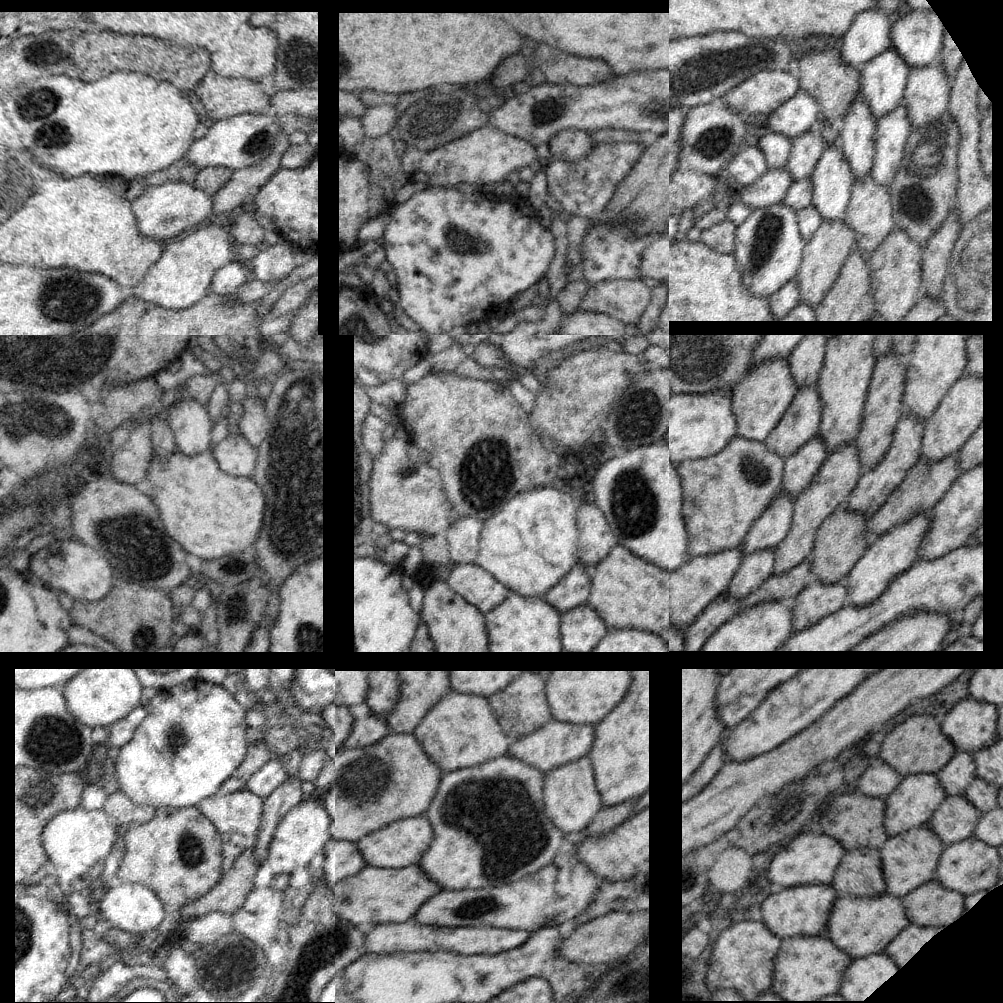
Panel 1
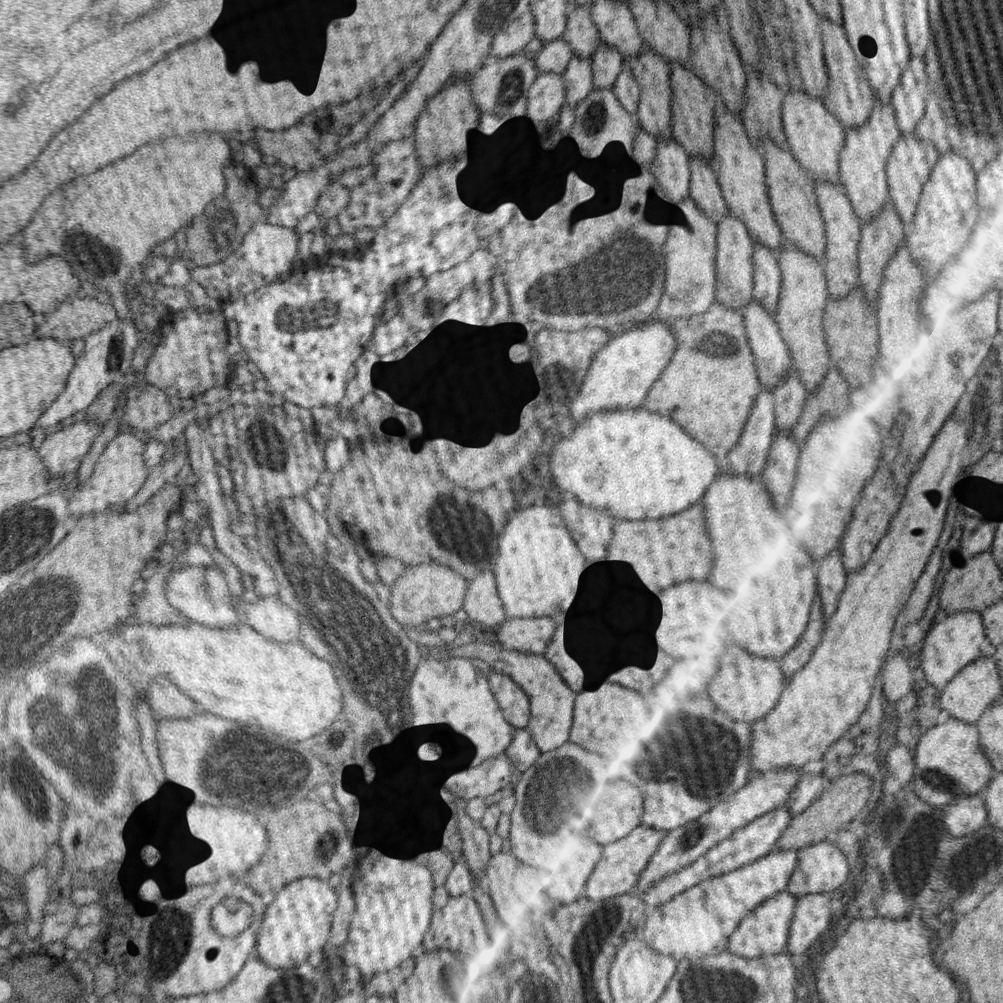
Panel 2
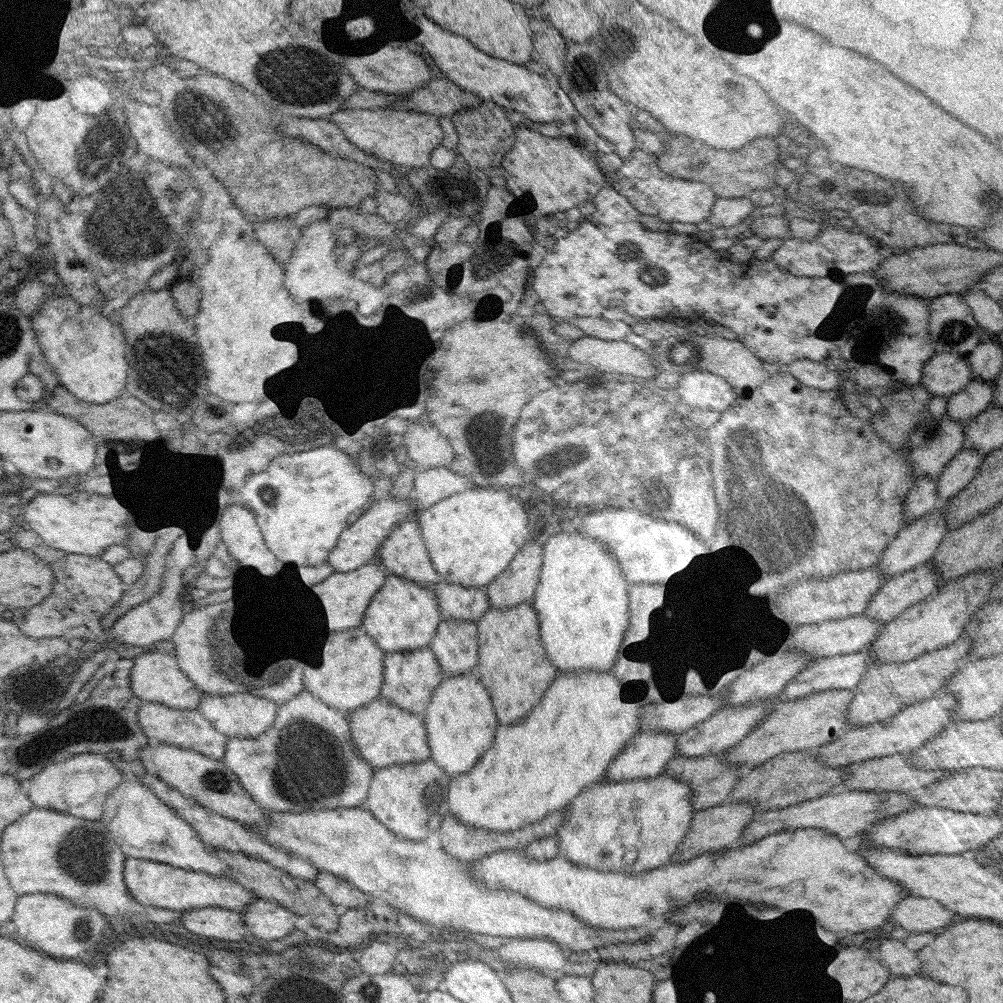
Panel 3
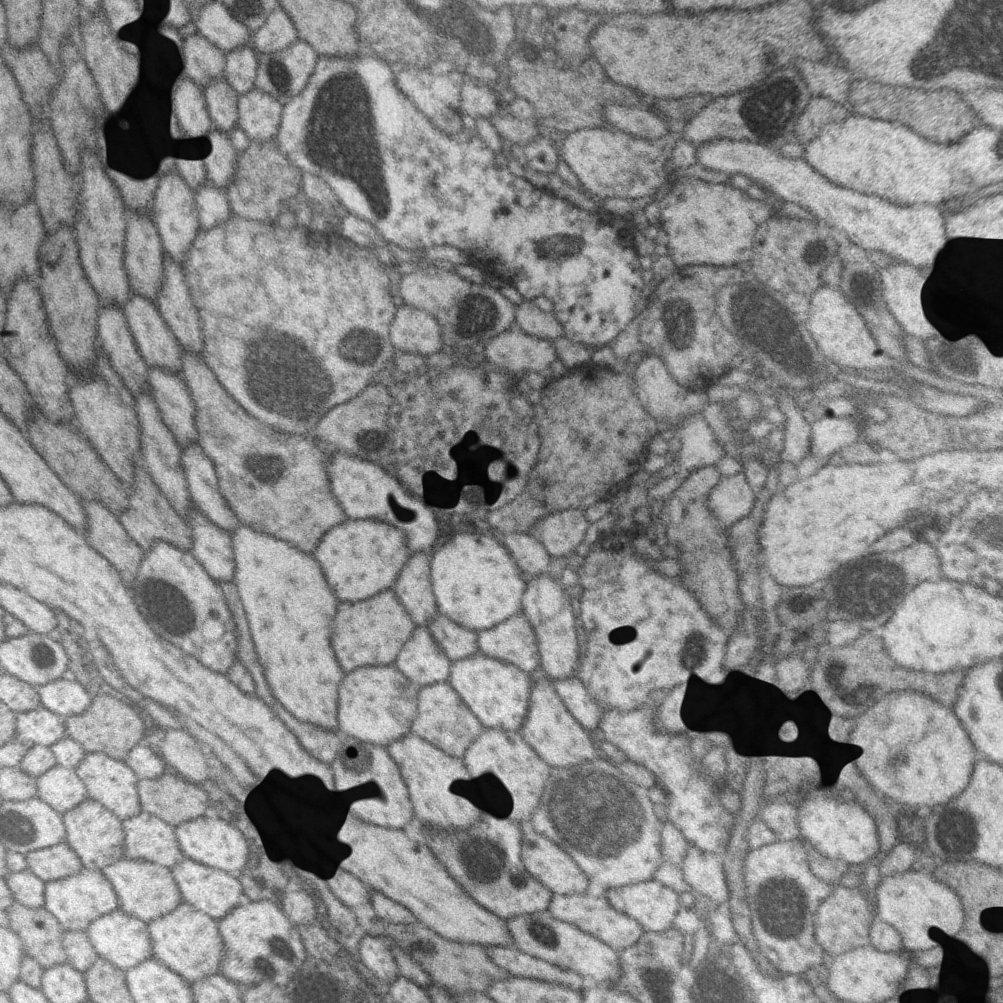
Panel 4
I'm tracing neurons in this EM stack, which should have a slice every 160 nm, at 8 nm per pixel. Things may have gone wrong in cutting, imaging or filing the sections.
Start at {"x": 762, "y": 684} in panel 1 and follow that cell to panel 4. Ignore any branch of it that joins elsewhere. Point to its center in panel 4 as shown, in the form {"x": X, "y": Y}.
{"x": 183, "y": 605}

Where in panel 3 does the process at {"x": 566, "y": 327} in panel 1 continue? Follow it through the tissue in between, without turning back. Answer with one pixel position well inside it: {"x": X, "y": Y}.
{"x": 699, "y": 389}

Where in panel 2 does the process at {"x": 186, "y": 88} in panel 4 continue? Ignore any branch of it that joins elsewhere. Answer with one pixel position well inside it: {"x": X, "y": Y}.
{"x": 607, "y": 64}

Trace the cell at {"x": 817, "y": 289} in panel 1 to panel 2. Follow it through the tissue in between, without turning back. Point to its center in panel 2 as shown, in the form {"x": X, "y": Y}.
{"x": 655, "y": 111}

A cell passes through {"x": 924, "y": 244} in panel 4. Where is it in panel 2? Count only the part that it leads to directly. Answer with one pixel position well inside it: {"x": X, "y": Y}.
{"x": 108, "y": 353}

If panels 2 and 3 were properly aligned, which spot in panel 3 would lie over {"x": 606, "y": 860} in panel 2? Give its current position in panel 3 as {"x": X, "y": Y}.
{"x": 191, "y": 715}

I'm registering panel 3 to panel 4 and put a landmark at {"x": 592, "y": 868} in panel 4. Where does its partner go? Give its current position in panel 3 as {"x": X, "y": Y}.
{"x": 212, "y": 691}

